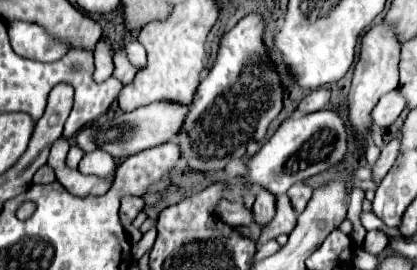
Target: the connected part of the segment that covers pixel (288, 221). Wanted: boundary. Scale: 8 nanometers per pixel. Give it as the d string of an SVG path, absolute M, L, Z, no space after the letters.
M278 194L276 196L276 216L272 218L272 222L262 230L260 234L260 242L272 240L278 234L290 234L292 228L296 226L296 212L290 206L290 200L286 194Z

